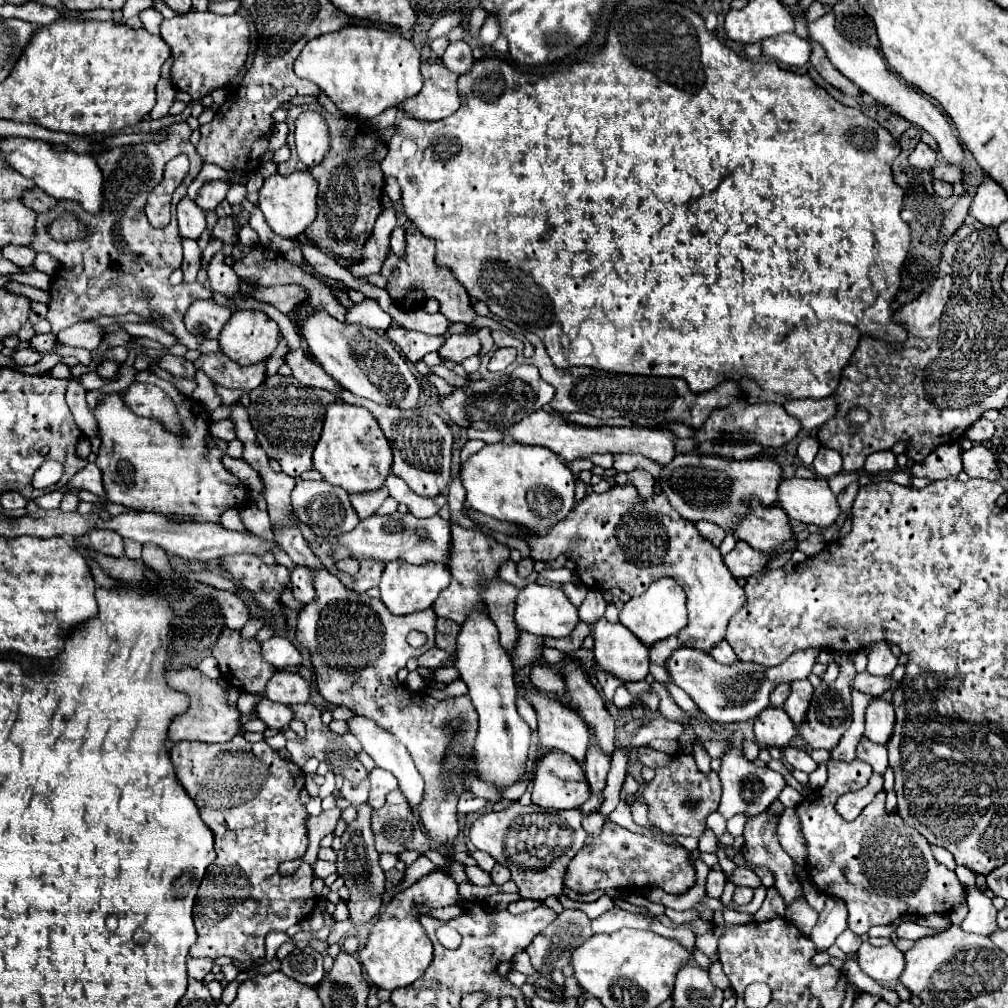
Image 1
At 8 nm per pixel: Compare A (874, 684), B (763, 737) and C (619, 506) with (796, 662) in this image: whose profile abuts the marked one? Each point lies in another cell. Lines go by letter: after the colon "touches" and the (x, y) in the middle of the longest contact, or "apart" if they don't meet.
A: apart
B: touches (761, 711)
C: touches (686, 646)

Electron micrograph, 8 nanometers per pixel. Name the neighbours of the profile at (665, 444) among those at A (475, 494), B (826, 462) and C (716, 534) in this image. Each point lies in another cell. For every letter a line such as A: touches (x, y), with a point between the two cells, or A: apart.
A: touches (545, 448)
B: apart
C: apart

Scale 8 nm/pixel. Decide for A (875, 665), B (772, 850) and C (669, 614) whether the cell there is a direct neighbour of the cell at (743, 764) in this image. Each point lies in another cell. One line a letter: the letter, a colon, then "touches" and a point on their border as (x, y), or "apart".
A: apart
B: touches (757, 815)
C: apart

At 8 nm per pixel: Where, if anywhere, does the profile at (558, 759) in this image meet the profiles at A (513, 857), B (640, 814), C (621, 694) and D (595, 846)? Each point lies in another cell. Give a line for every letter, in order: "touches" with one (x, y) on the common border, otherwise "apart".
A: touches (554, 808)
B: apart
C: apart
D: apart

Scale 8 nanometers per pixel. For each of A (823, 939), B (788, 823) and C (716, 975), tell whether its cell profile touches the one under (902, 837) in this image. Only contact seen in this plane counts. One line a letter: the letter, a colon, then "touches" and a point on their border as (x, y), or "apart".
A: touches (844, 905)
B: touches (802, 835)
C: apart

